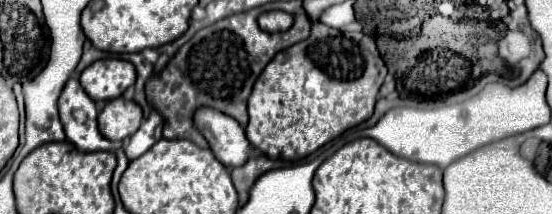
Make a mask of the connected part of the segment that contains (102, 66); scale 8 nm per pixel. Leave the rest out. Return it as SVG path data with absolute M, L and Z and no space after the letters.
M100 59L86 67L80 85L94 101L110 101L120 97L136 81L136 69L124 59Z

